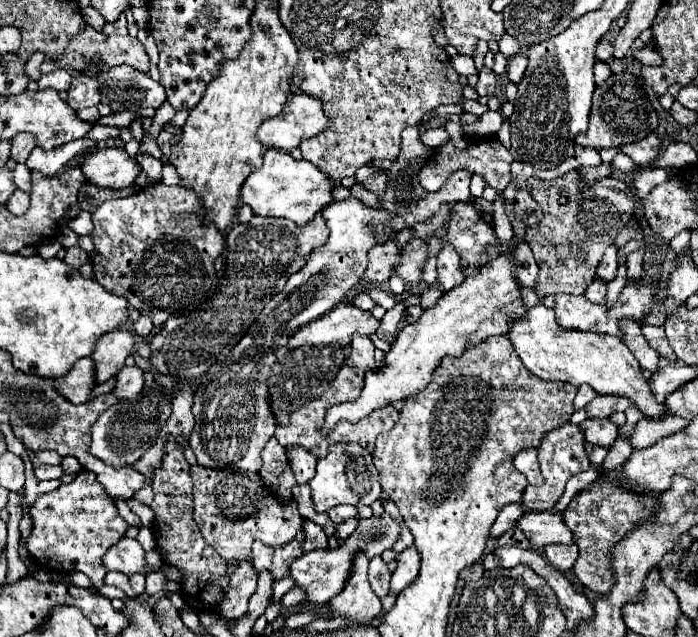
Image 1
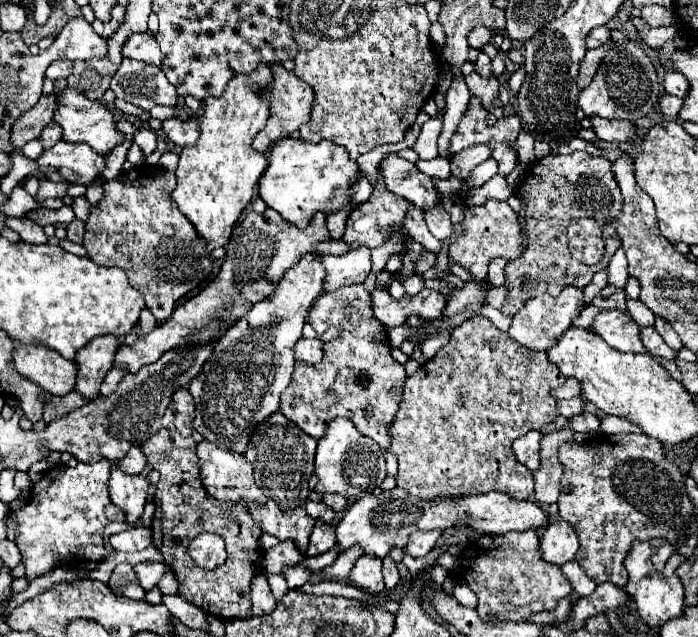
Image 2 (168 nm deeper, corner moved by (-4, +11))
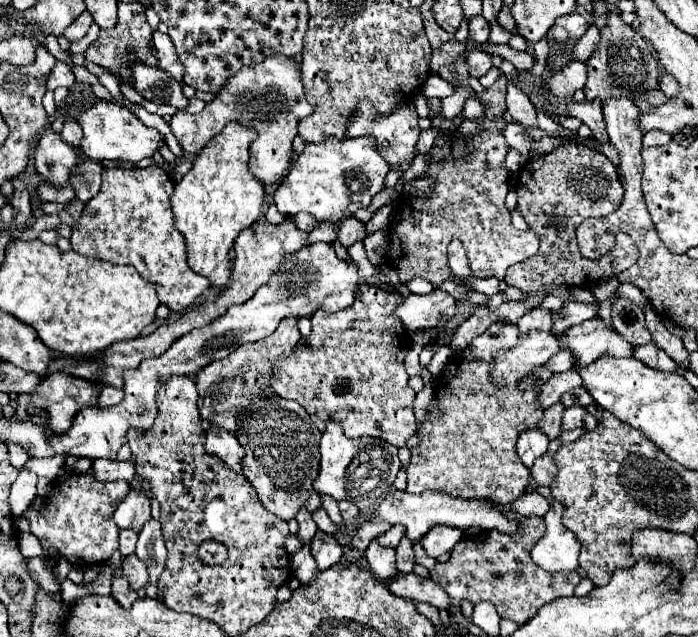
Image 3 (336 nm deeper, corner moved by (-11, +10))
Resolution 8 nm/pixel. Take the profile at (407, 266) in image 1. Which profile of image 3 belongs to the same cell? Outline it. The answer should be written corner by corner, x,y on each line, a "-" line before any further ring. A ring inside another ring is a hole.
350,217
348,221
340,221
338,225
338,237
336,241
342,243
342,247
352,247
358,239
364,239
368,233
366,233
366,227
356,219
356,217

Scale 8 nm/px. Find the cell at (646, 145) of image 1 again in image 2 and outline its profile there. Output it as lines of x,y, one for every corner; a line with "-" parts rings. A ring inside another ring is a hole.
593,116
591,122
595,134
605,142
631,142
637,138
637,126
629,120
605,120

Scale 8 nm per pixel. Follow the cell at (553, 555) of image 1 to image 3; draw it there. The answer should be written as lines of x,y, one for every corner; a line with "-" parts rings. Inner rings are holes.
538,486
536,491
550,501
550,511
544,515
544,537
540,537
540,541
532,547
530,557
538,567
550,573
564,569
572,571
578,567
580,543
576,535
562,525
564,507
556,499
552,499
549,487

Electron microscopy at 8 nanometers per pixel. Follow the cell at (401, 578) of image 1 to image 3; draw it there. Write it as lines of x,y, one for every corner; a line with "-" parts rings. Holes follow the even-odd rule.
436,525
428,537
422,537
422,545
430,557
444,555
454,549
454,545
464,537
462,529
452,529
448,525

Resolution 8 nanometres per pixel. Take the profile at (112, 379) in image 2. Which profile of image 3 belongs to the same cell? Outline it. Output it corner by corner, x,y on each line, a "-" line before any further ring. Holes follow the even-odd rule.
104,387
104,389
100,391
100,397
98,397
98,407
110,407
112,403
116,405
122,397
124,397
124,391
122,391
122,389

